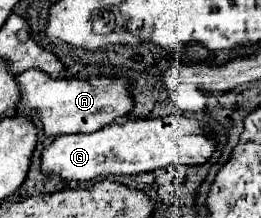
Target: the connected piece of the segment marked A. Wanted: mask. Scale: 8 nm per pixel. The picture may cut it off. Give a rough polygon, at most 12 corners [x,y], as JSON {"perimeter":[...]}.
{"perimeter":[[16,75],[46,135],[92,133],[132,109],[126,79]]}

